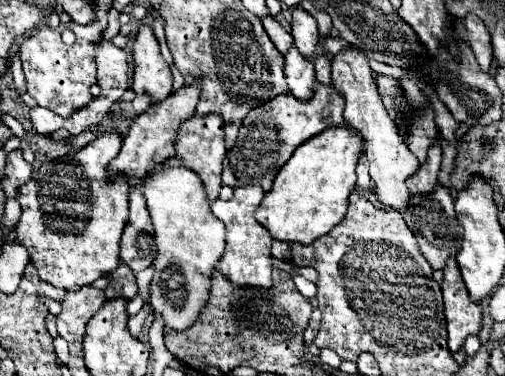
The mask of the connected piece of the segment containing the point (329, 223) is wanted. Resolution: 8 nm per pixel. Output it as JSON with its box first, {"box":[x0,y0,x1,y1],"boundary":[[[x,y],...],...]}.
{"box":[255,127,363,245],"boundary":[[[349,127],[325,129],[317,137],[305,141],[297,153],[277,173],[271,191],[255,211],[255,219],[277,241],[309,245],[317,237],[327,235],[339,225],[347,213],[349,195],[355,189],[355,165],[363,151],[363,141]]]}

